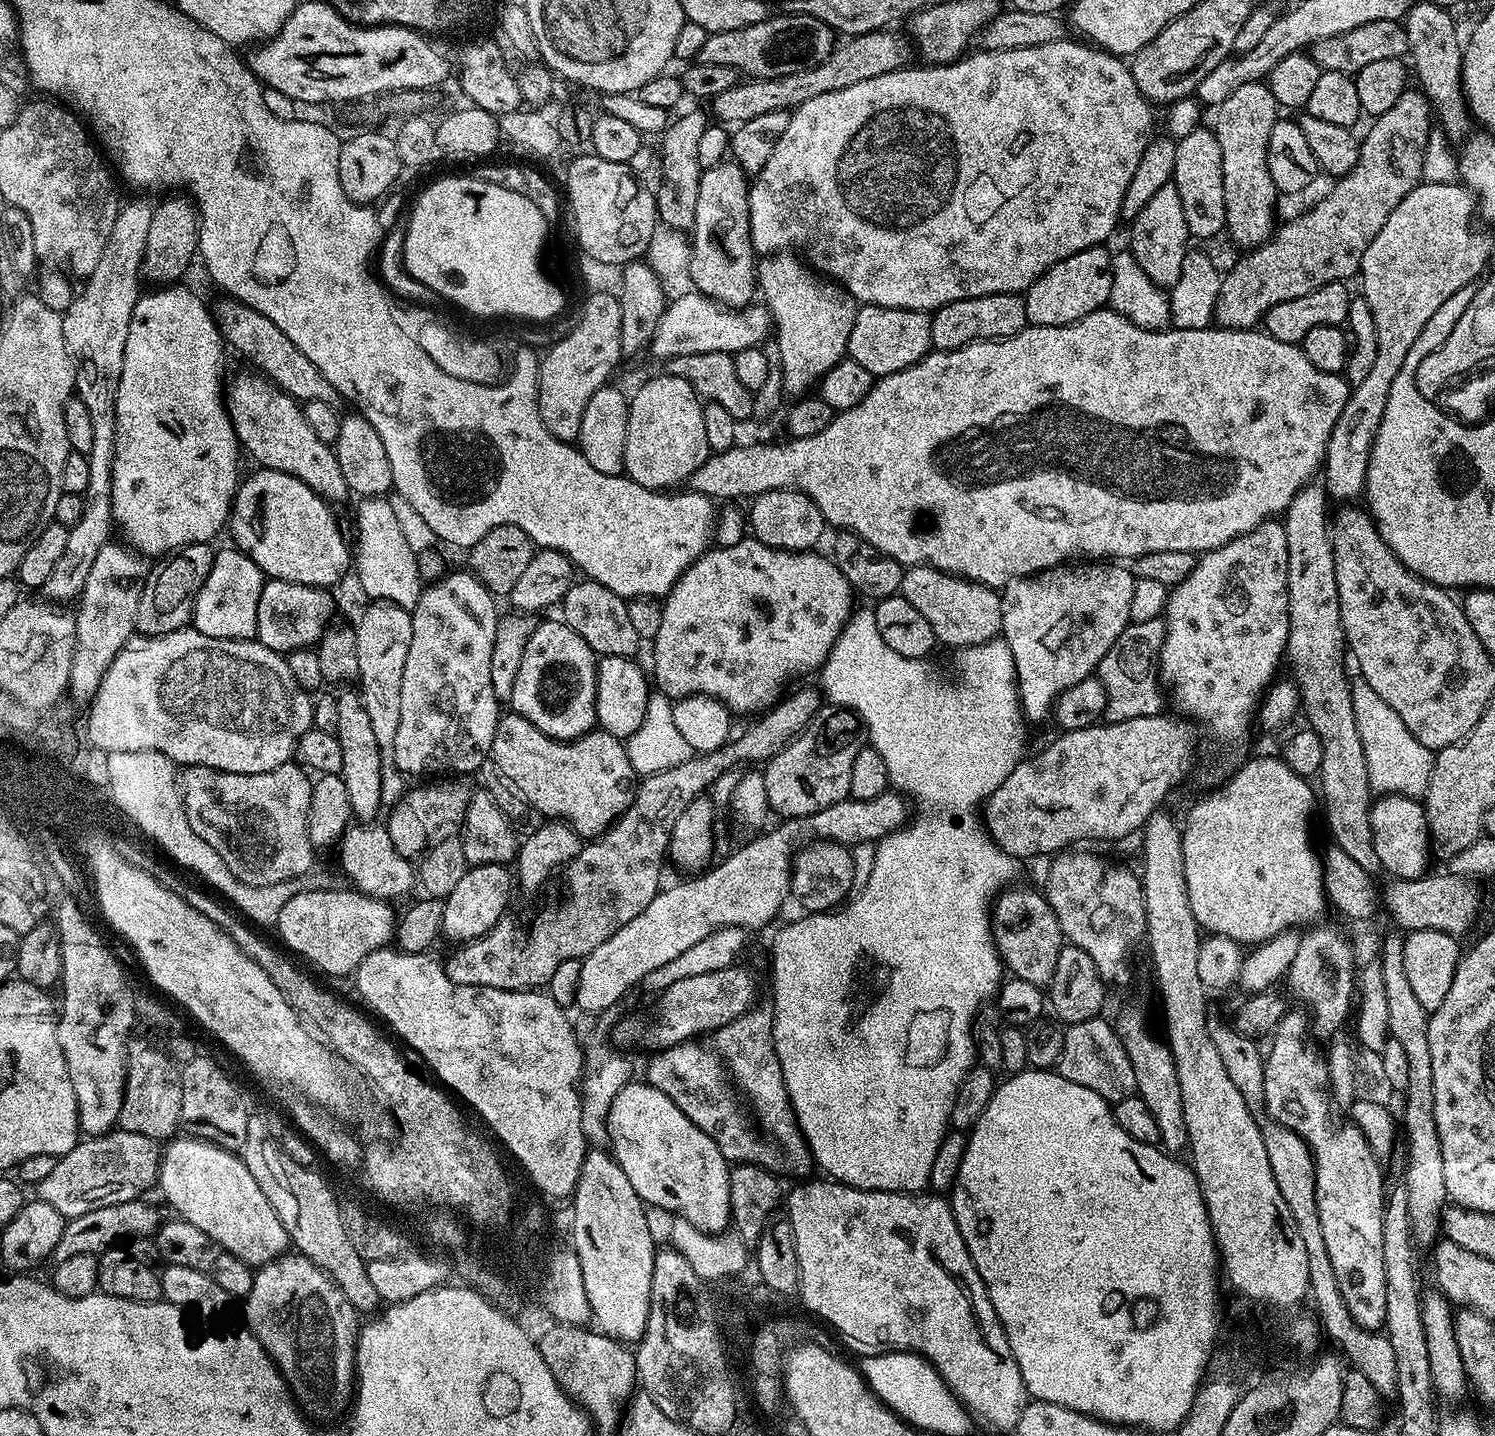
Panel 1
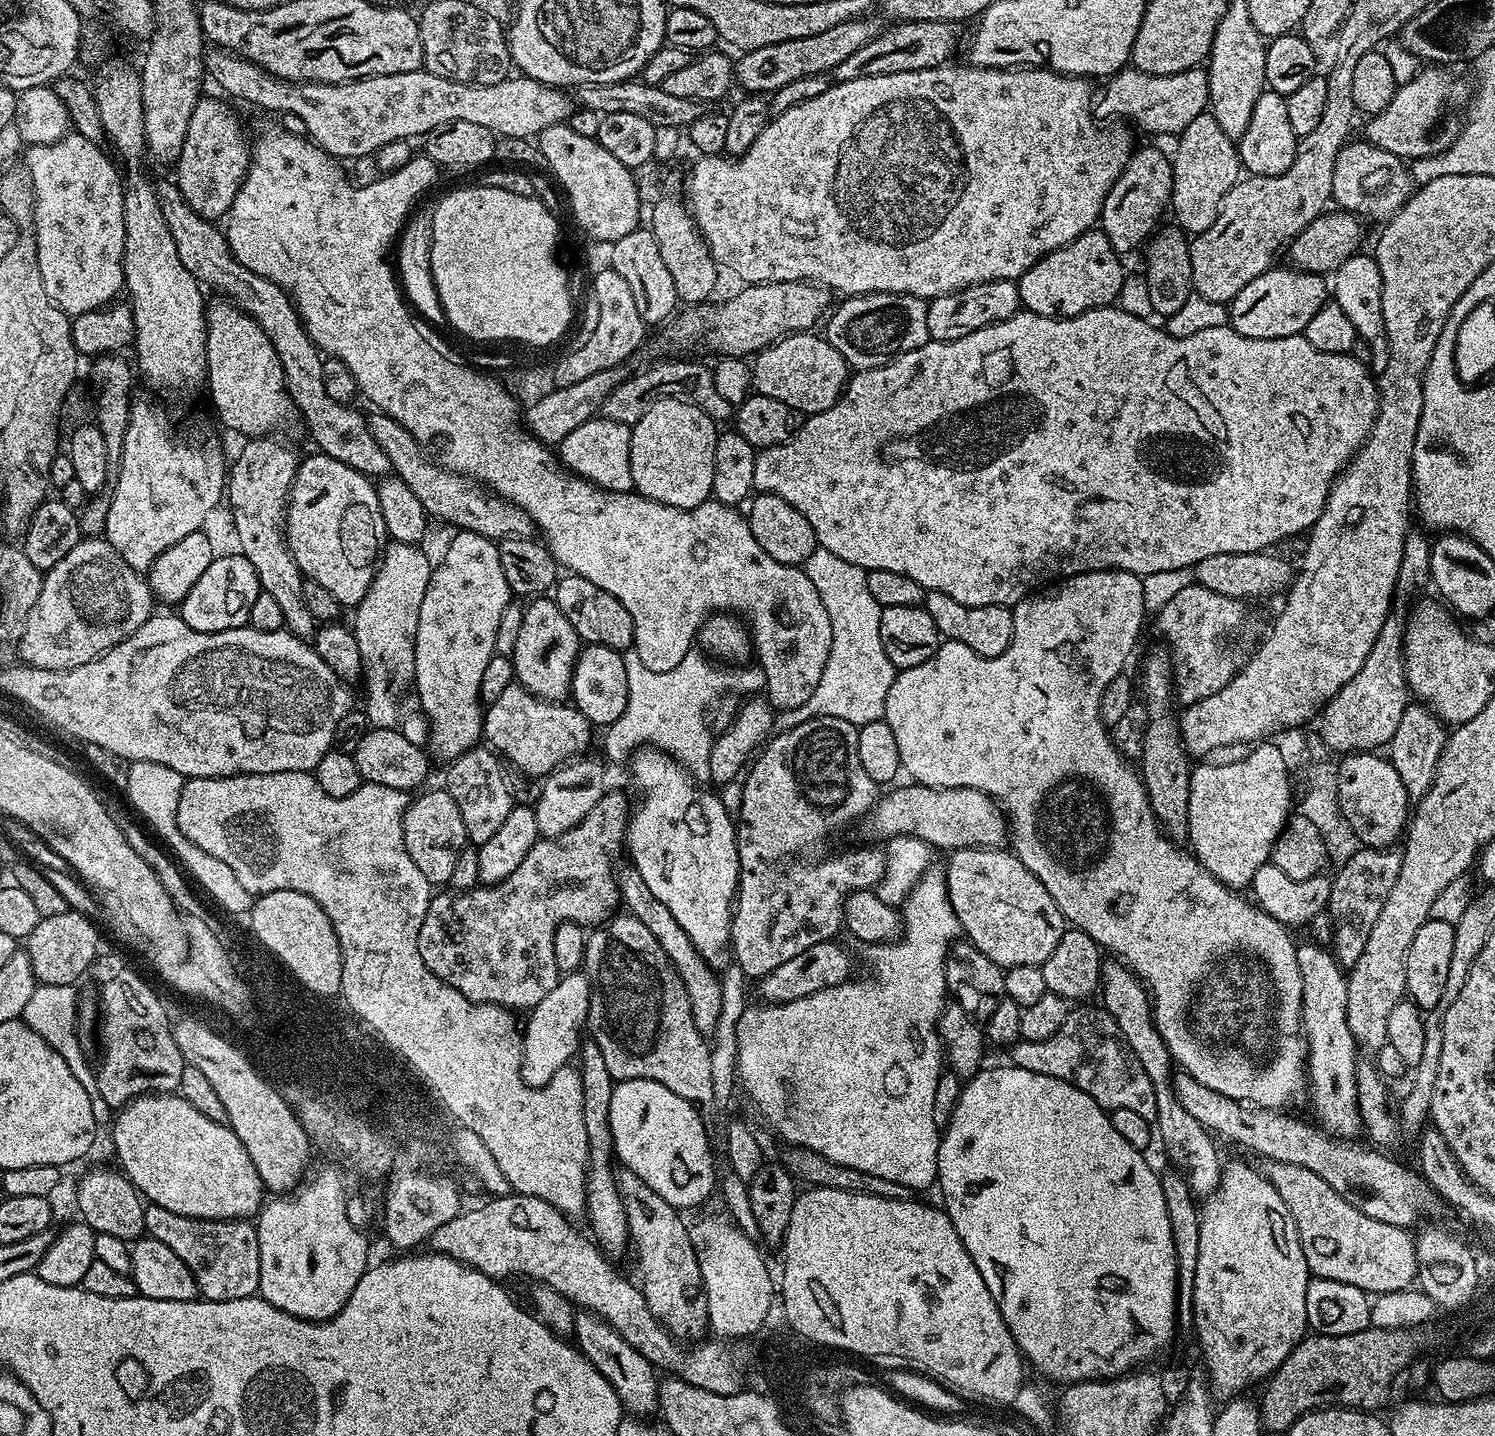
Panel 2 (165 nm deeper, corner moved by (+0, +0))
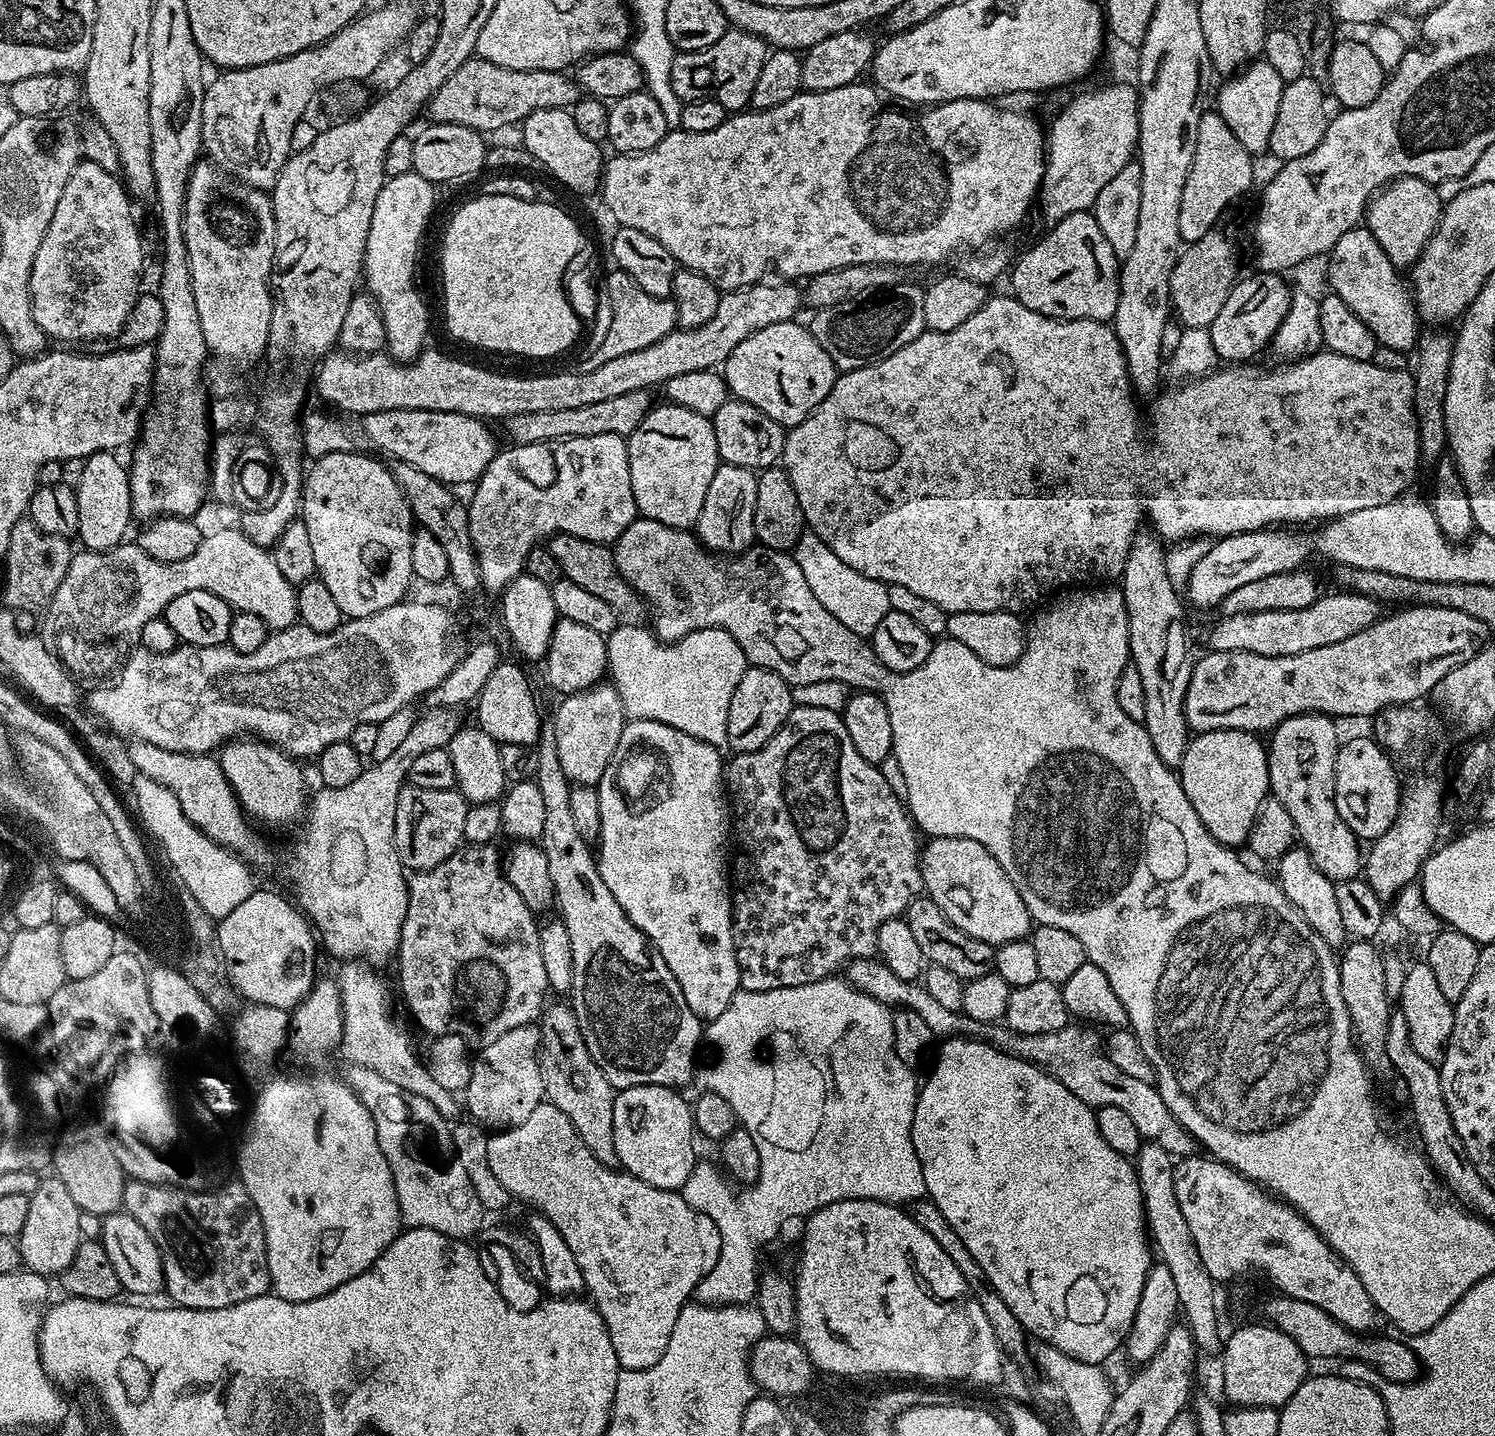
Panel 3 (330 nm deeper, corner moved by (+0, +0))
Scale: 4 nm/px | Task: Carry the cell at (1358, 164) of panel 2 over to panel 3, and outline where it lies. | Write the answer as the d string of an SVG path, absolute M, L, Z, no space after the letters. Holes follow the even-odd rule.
M1403 176L1381 188L1368 201L1366 227L1370 234L1374 234L1374 238L1378 238L1378 246L1386 250L1392 265L1398 270L1408 270L1430 242L1434 230L1440 224L1441 211L1442 202L1433 185L1418 178Z

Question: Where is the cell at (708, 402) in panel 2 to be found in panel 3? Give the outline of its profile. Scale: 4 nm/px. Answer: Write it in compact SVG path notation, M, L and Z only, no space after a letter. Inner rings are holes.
M630 390L618 398L578 406L574 410L541 410L539 414L518 414L503 421L504 432L512 444L537 444L570 438L594 438L594 434L618 434L627 438L654 407L653 393L648 390Z

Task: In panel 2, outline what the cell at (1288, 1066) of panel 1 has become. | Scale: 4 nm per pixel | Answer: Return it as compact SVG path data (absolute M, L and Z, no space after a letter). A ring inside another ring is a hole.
M1296 944L1296 961L1302 974L1300 1022L1308 1046L1306 1057L1306 1100L1312 1103L1315 1123L1330 1137L1356 1138L1362 1125L1358 1110L1356 1066L1358 1045L1346 1022L1348 978L1335 955L1327 947Z

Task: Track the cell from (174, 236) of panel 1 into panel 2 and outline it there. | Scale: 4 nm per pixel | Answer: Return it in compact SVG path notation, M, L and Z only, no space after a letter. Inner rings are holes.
M205 95L194 106L194 114L190 114L190 126L186 126L186 138L180 147L180 157L174 165L174 179L178 190L182 190L182 198L186 198L188 208L194 210L203 220L213 222L227 217L230 206L238 194L244 175L248 173L248 161L250 159L250 144L244 141L244 128L236 117L236 112L231 108L231 103L223 104L214 97Z

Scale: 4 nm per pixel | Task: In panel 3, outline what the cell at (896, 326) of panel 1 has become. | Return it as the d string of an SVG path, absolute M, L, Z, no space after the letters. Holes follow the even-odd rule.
M897 282L878 290L874 294L866 294L866 298L850 298L850 302L838 302L838 306L829 308L817 308L811 313L812 324L810 331L812 337L830 354L830 358L836 363L840 372L849 372L865 368L871 364L877 364L882 358L890 358L894 350L902 350L914 338L918 338L925 332L924 315L922 314L922 302L924 301L924 288L916 284L903 284Z

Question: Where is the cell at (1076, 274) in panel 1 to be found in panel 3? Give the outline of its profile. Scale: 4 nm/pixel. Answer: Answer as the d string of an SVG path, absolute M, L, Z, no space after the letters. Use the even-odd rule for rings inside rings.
M1091 211L1070 214L1051 225L1047 231L1033 248L1026 249L1017 260L1015 257L1010 268L1011 295L1022 302L1022 306L1052 320L1111 321L1112 315L1118 310L1120 265L1114 250L1110 250L1110 242L1106 242L1106 234L1102 234L1095 215Z

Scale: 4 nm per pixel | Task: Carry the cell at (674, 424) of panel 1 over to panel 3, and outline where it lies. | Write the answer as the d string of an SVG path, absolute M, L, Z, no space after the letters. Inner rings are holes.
M667 402L653 407L642 418L638 430L627 436L630 458L630 490L634 490L637 513L643 519L662 522L662 526L691 529L698 514L702 514L702 502L706 502L706 490L714 478L714 470L722 462L718 454L718 442L714 438L714 426L709 417L694 414L677 404Z

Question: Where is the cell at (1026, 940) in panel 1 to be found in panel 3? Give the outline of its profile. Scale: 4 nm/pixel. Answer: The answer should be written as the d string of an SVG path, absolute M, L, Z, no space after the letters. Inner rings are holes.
M938 836L927 843L920 854L923 891L938 902L942 914L958 930L993 946L1025 939L1031 933L1034 921L1026 910L1026 902L1022 902L1022 894L982 842L961 836Z

